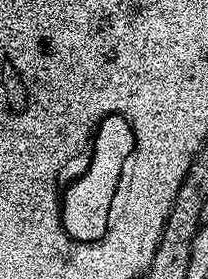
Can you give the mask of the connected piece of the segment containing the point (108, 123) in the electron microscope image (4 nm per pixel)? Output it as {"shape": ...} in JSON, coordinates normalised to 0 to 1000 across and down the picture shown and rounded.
{"shape":[[[543,409],[505,416],[490,427],[476,419],[447,430],[447,466],[418,498],[418,556],[404,556],[409,595],[399,595],[399,620],[409,642],[438,642],[438,663],[409,663],[409,642],[380,649],[370,663],[351,663],[332,677],[332,692],[293,692],[293,796],[308,821],[351,857],[380,867],[438,867],[486,860],[534,803],[534,742],[548,746],[567,699],[567,663],[601,616],[644,534],[644,477],[639,459],[606,419]]]}

